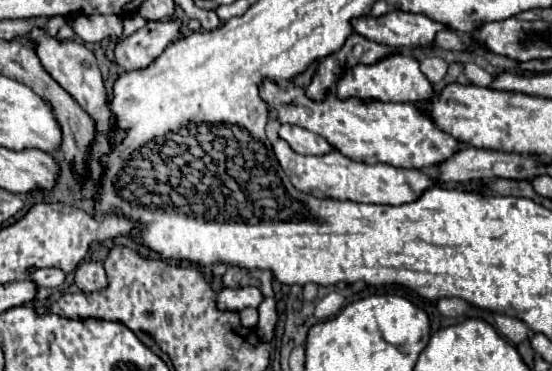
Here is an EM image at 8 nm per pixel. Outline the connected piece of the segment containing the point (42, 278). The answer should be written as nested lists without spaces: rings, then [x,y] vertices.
[[[36,269],[30,273],[30,279],[38,287],[58,287],[64,281],[64,273],[60,269]]]

